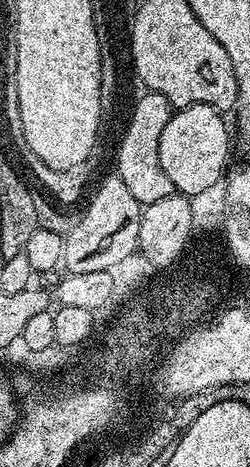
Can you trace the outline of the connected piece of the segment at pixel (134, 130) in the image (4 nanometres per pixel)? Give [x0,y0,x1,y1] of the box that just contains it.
[113,91,175,206]

